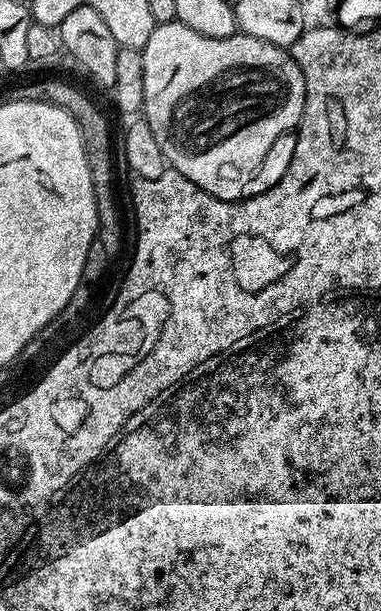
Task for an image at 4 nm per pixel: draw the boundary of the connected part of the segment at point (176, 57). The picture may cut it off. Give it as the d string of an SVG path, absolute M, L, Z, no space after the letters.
M159 23L154 28L152 37L148 37L148 45L142 47L142 60L144 61L144 105L141 114L144 121L156 133L156 141L160 141L160 149L164 153L167 164L177 174L184 176L187 183L200 185L202 191L207 191L215 199L229 199L237 201L243 198L245 187L254 179L254 174L262 167L266 154L274 147L274 142L285 131L293 132L298 122L304 117L306 109L306 77L300 69L297 58L287 48L277 47L268 41L260 41L260 37L235 33L232 37L217 39L204 37L196 33L196 29L188 29L183 23Z

